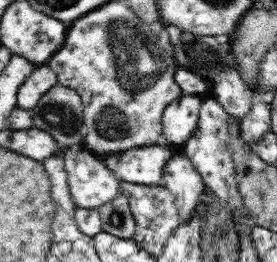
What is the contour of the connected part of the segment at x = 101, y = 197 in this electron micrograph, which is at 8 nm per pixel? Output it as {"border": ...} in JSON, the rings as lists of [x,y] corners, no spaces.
{"border":[[[83,146],[65,149],[64,167],[69,178],[70,196],[79,208],[95,211],[121,194],[120,184],[122,182],[98,156],[84,149]]]}

